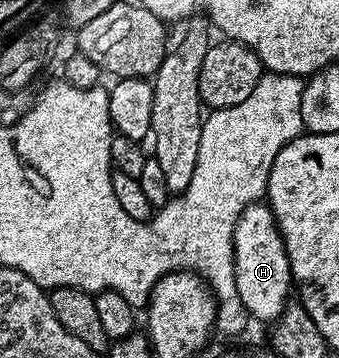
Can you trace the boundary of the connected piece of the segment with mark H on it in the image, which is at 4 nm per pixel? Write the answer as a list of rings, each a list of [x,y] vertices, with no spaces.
[[[251,203],[245,212],[238,218],[237,228],[234,229],[234,274],[237,276],[238,295],[245,304],[248,315],[252,319],[268,320],[273,322],[279,318],[287,305],[290,296],[289,288],[292,289],[291,265],[288,262],[288,254],[285,252],[283,237],[280,236],[276,226],[276,220],[266,203]]]

